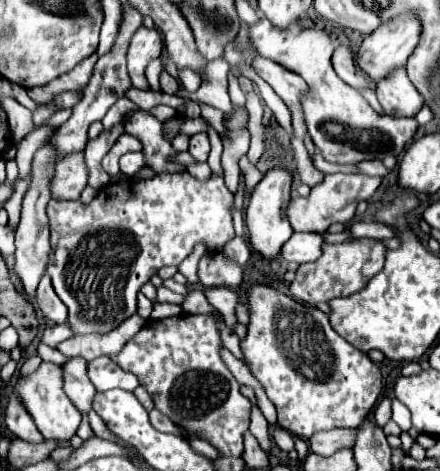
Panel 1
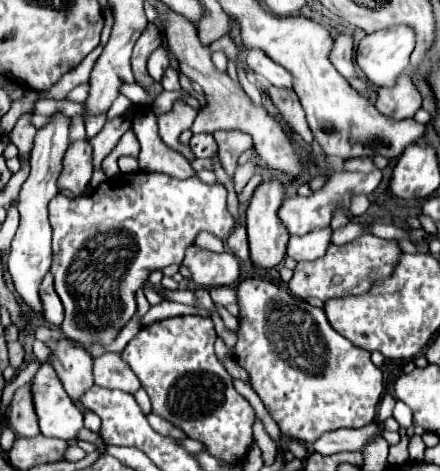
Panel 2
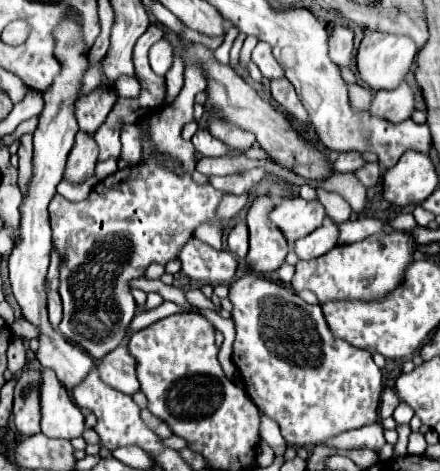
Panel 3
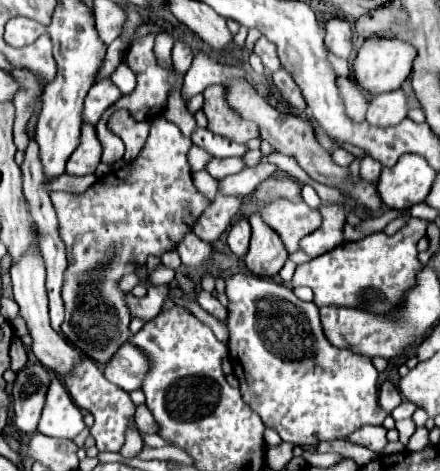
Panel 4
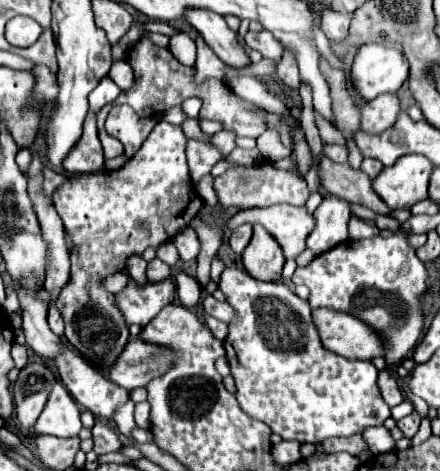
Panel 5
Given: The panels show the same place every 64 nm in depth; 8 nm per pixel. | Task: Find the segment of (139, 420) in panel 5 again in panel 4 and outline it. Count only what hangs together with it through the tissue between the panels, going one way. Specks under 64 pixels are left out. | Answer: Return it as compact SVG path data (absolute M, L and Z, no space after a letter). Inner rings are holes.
M138 406L136 408L136 424L146 434L158 434L158 430L160 430L156 420L154 420L154 416L150 414L150 410L146 406Z

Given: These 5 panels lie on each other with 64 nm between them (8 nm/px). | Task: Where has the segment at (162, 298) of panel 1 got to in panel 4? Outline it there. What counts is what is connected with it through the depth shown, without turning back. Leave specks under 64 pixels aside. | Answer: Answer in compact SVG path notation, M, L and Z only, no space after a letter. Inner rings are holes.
M204 290L196 292L194 300L196 300L206 312L210 312L212 316L216 316L218 320L224 320L224 318L228 316L228 310L226 310L226 308L212 296L212 294L208 294L208 292L204 292Z

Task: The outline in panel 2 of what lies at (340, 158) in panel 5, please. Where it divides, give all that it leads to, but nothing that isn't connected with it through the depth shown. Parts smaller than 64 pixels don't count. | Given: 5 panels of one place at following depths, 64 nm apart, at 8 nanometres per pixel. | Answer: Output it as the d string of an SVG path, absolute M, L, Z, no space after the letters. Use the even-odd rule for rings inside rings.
M364 158L364 160L348 160L348 162L344 162L344 170L372 172L372 170L376 170L376 164L370 158Z

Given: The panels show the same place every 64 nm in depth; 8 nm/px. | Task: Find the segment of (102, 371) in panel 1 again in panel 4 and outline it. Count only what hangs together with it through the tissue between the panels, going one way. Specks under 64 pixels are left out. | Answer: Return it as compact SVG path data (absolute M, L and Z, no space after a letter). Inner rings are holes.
M130 342L120 346L104 368L104 376L126 392L140 388L144 372L148 372L148 362L140 356L140 352L136 352L136 348L132 348Z

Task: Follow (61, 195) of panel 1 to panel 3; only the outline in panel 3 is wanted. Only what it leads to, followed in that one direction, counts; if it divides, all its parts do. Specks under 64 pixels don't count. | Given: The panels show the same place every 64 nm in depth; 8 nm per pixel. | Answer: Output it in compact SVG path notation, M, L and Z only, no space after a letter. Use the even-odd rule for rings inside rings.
M78 132L76 134L76 144L68 154L68 162L66 162L66 170L64 170L64 180L72 182L72 184L80 184L84 180L88 180L90 176L94 176L94 166L98 158L98 148L92 136L88 136L86 132Z

